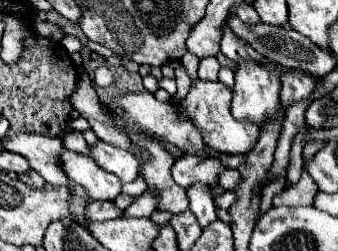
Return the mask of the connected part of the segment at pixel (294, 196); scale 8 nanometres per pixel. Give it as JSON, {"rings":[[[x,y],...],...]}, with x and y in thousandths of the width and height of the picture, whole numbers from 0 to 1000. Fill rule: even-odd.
{"rings":[[[899,673],[888,721],[876,737],[846,745],[834,769],[822,769],[805,817],[923,817],[935,761],[941,737],[929,729],[929,713],[917,713],[911,681]]]}

